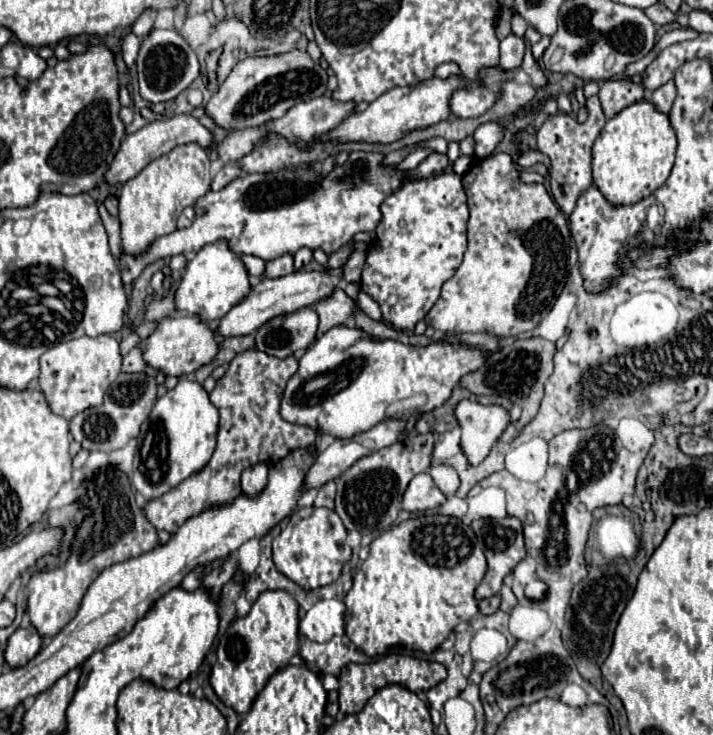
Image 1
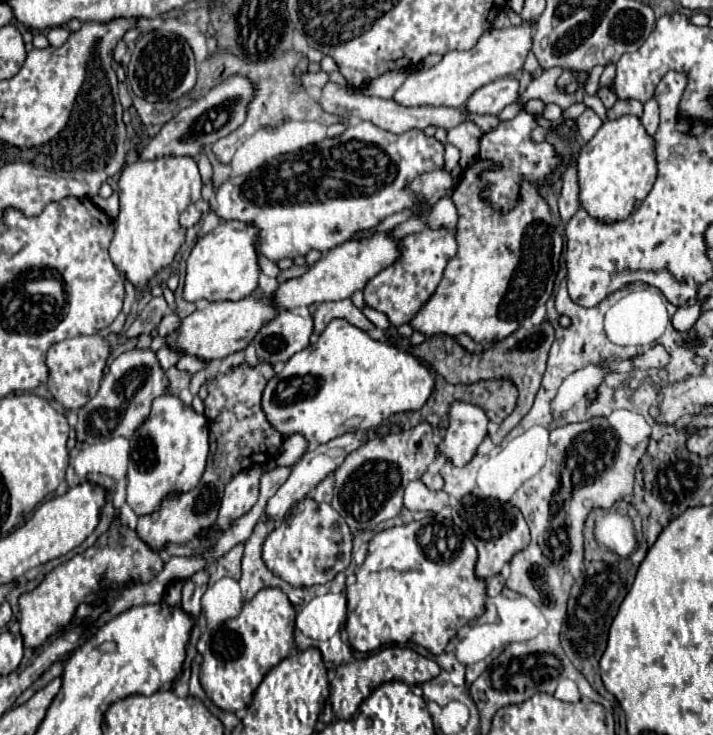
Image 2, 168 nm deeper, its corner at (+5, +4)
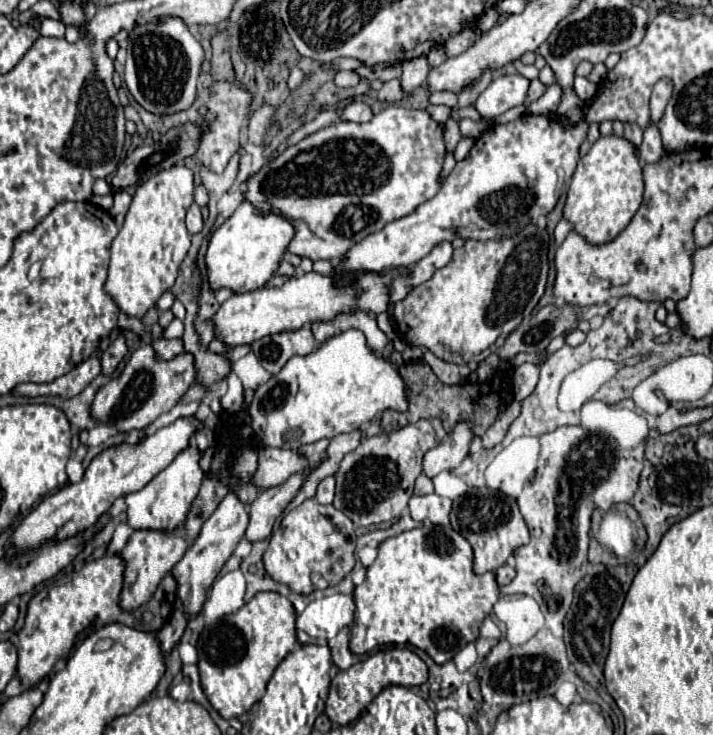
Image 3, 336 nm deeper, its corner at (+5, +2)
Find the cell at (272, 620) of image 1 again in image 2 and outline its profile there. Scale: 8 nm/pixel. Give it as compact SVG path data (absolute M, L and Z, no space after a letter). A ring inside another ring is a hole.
M262 588L236 618L212 632L210 644L202 654L200 684L218 708L228 712L248 708L264 674L290 654L294 646L294 616L296 610L280 588Z

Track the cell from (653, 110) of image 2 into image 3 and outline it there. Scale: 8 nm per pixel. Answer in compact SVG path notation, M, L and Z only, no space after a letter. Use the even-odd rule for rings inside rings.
M648 126L644 130L644 142L640 146L640 158L646 164L654 164L658 160L662 160L662 156L666 154L662 140L660 140L660 132L656 130L656 126Z

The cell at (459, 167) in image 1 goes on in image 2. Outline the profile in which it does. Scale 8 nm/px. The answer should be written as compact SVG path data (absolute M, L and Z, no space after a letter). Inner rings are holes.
M446 144L446 166L444 168L452 172L458 166L458 162L460 162L460 150L452 144Z

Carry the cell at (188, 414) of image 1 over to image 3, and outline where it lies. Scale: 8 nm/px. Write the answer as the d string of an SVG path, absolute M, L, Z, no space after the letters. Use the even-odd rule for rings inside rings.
M186 448L172 460L170 466L158 472L142 490L128 494L126 496L128 526L132 530L162 530L162 532L174 532L182 528L204 478L198 460L200 460L200 450Z

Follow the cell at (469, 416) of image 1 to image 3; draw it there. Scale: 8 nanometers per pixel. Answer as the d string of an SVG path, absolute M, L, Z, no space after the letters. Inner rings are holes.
M460 422L456 424L454 432L448 436L446 442L430 448L424 456L424 474L428 478L434 478L438 472L444 470L454 470L466 456L468 456L468 446L472 442L472 426L470 422Z

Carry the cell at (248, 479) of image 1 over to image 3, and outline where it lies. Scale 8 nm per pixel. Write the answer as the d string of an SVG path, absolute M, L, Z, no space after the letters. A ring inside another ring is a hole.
M230 492L214 510L214 514L202 524L202 530L194 542L194 546L190 546L186 550L186 554L182 556L182 560L172 568L172 576L178 584L178 598L182 600L184 612L188 618L200 614L204 602L206 602L206 592L212 586L214 578L218 576L218 572L222 570L222 566L226 564L226 560L232 556L236 544L240 542L240 538L244 536L244 530L248 526L248 508L238 500L238 496L234 492Z

